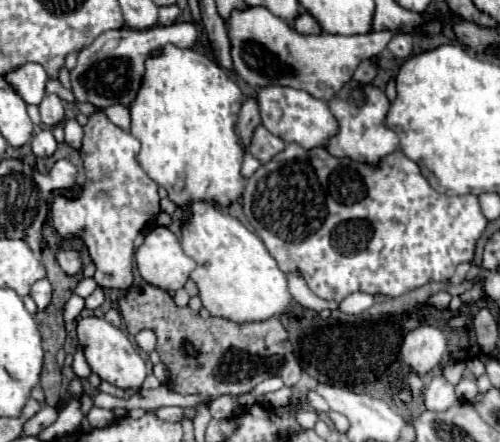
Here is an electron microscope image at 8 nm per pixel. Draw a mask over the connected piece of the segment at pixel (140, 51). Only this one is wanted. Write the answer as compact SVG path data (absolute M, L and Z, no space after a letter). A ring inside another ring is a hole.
M173 23L169 27L157 25L143 31L135 31L129 27L105 31L99 35L89 47L85 47L79 57L75 69L71 69L71 91L77 101L91 103L95 107L109 107L113 103L123 103L129 107L137 87L141 85L141 77L145 73L145 59L147 55L163 45L177 45L177 47L191 47L199 39L199 29L193 23Z

